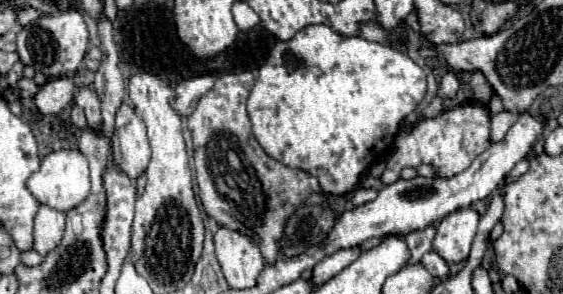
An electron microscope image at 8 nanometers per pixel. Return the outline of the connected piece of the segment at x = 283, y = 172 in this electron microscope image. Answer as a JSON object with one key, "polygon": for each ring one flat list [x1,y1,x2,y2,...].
{"polygon":[[251,71,221,75,217,87,199,99,187,125,193,135,195,171,205,213,213,217,217,225,251,237,265,263,273,265,281,257,281,245,277,239,283,237,287,219,309,195,321,189,315,177,271,159,255,141,245,111,253,83,255,75]]}

